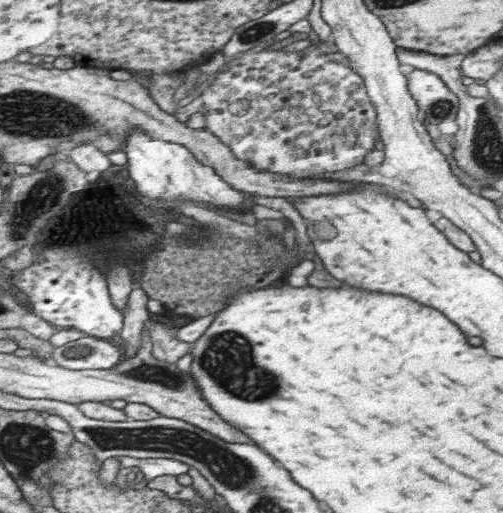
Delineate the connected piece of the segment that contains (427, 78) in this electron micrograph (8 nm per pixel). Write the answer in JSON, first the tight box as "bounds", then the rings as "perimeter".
{"bounds":[407,67,458,124],"perimeter":[[[414,67],[407,74],[408,92],[416,100],[427,123],[439,124],[443,119],[454,121],[458,110],[457,96],[446,88],[439,76],[424,67]]]}

